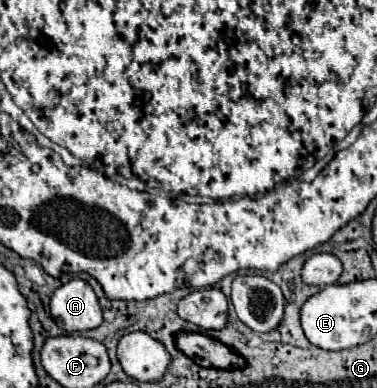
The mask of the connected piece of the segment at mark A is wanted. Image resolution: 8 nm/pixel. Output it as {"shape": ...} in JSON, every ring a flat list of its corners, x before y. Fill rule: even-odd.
{"shape":[[70,280,56,288,50,298,50,312,66,332,84,332,102,324,98,298,84,280]]}

